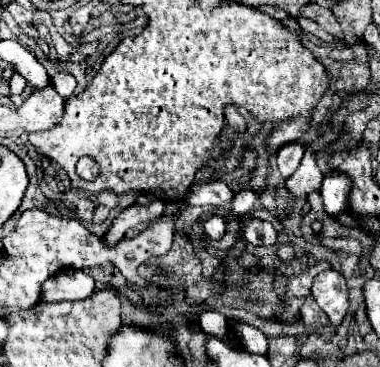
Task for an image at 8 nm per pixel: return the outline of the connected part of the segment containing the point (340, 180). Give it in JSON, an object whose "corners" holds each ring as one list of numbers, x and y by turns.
{"corners":[[329,172,323,178,323,188,321,188,321,196,323,196,323,206,325,212,331,216,337,216,341,212,347,210,347,184,351,184,351,180,339,172]]}

